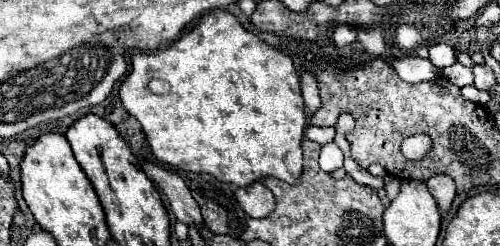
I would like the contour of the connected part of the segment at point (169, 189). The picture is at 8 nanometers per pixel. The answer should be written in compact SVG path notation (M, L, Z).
M144 164L144 172L154 184L158 184L158 188L162 188L162 192L166 194L166 198L170 202L174 216L180 222L184 222L186 226L194 226L196 230L204 228L202 214L198 210L198 202L194 202L188 186L176 172L156 166L156 164Z

